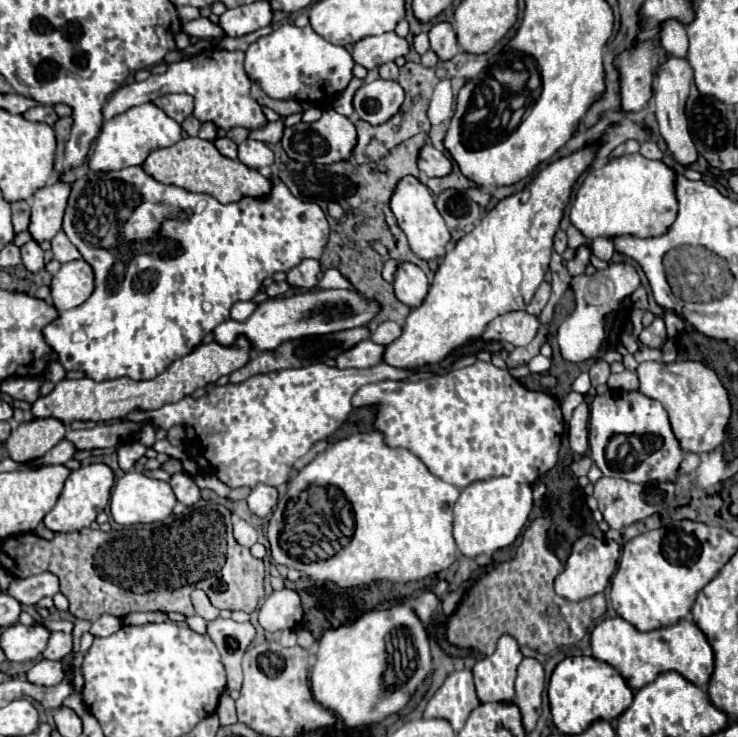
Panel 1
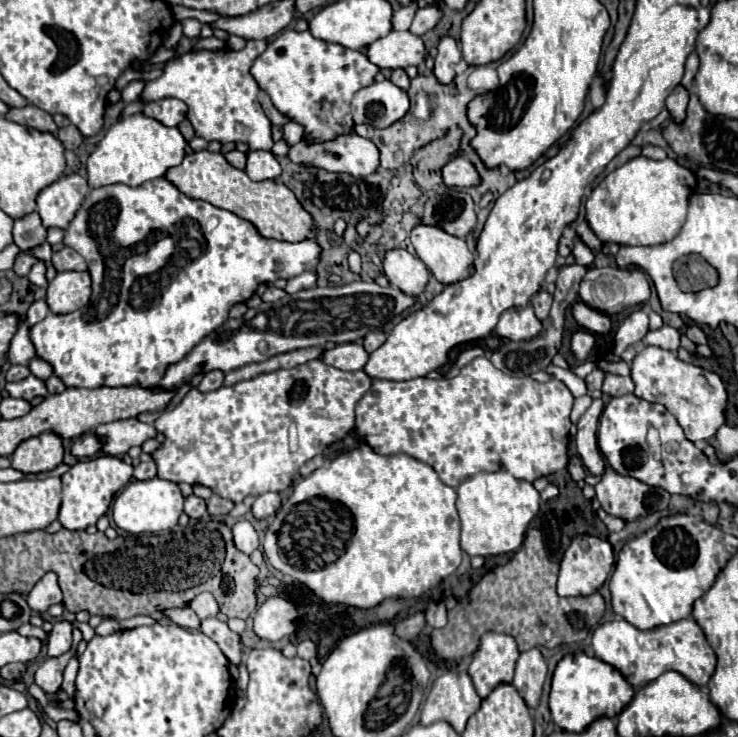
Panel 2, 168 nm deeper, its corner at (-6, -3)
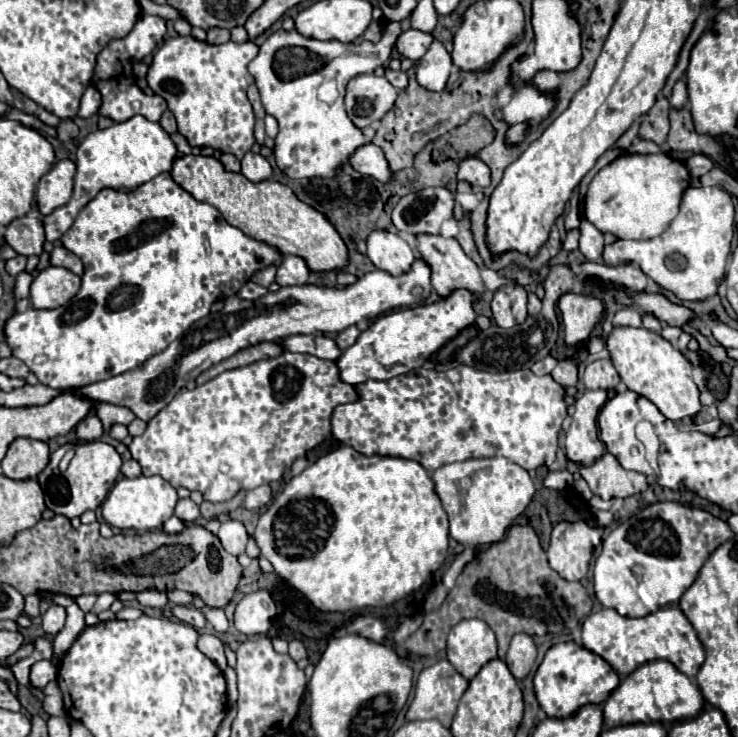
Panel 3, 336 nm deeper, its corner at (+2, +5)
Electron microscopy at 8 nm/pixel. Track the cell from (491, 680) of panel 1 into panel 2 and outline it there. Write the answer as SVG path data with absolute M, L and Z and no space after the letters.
M485 632L469 666L469 676L475 682L477 694L485 698L497 684L511 682L517 658L519 650L511 636Z

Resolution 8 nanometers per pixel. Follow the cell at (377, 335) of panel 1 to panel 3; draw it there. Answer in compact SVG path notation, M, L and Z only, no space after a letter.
M349 326L349 328L345 328L345 330L339 332L339 336L335 338L335 340L337 340L337 346L339 346L341 350L351 348L351 346L355 344L355 340L357 340L359 334L361 334L361 330L359 330L357 326Z

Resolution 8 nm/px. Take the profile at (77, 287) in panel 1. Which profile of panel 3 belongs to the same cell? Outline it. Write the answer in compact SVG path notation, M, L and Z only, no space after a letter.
M47 266L31 284L31 304L35 308L59 308L81 288L81 278L67 268Z

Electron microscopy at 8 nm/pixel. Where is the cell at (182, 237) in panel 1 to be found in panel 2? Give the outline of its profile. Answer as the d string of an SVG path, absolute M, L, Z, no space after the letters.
M167 178L149 180L137 188L111 184L91 190L65 230L63 244L77 250L89 266L93 278L91 302L71 314L47 314L45 320L29 328L29 338L35 356L49 362L53 374L67 388L149 386L159 382L169 364L183 360L193 346L227 320L231 306L247 302L259 284L271 284L279 278L289 280L315 270L321 254L315 240L297 244L267 240L247 220L185 196Z

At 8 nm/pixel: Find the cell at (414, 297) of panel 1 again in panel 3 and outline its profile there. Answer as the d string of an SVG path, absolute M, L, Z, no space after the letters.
M375 230L369 234L367 256L375 264L375 268L385 270L391 276L405 274L417 260L415 252L405 240L385 230Z

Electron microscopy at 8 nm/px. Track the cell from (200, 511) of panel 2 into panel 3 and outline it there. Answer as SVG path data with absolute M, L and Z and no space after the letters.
M181 498L175 506L175 516L181 518L185 524L191 524L199 518L199 506L191 498Z

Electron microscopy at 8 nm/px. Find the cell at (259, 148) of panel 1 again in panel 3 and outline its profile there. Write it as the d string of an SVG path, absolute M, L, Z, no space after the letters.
M247 152L241 160L241 174L245 178L249 178L251 182L261 182L271 178L271 164L265 156L255 154L255 152Z

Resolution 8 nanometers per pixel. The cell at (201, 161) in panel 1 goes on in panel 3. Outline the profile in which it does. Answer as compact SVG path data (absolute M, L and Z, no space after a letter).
M201 154L177 158L173 162L171 176L195 200L215 206L231 226L239 228L243 234L255 240L279 248L283 254L297 254L305 258L311 270L339 270L347 264L347 246L343 244L333 224L321 212L301 202L289 186L273 180L255 184L243 174L227 172L217 158Z

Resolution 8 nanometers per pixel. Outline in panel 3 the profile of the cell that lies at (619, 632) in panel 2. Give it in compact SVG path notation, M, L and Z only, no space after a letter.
M675 606L661 608L645 618L625 618L605 608L593 612L583 622L583 646L607 660L619 676L629 676L637 666L651 660L669 660L685 676L695 678L705 660L705 650L693 624Z

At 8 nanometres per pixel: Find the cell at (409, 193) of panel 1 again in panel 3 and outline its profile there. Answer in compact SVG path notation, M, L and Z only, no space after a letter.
M417 234L415 238L417 238L419 258L431 268L431 284L439 296L447 296L451 290L457 288L467 288L475 294L485 292L477 264L463 252L461 244L455 238L443 238L439 234Z

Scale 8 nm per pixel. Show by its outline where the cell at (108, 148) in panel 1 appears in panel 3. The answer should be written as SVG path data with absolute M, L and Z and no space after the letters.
M133 116L125 122L113 124L105 130L91 132L77 148L77 174L75 174L75 190L69 204L55 208L51 214L43 216L45 236L49 242L59 240L73 224L77 212L101 190L101 188L117 188L117 190L133 190L141 184L149 182L157 174L169 172L171 164L177 156L177 148L169 134L163 130L159 122L149 122L143 116Z

